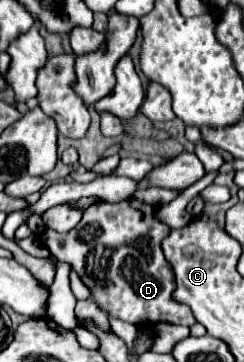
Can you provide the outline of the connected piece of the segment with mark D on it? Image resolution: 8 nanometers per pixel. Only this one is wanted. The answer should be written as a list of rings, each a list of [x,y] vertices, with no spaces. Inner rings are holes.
[[[135,198],[117,204],[97,204],[83,212],[81,222],[67,234],[45,230],[39,240],[49,252],[75,268],[79,278],[91,290],[91,298],[111,318],[121,318],[135,326],[169,322],[191,326],[195,322],[189,306],[173,300],[173,270],[163,256],[161,242],[171,228],[155,216],[157,206]],[[109,240],[109,250],[107,250]]]

